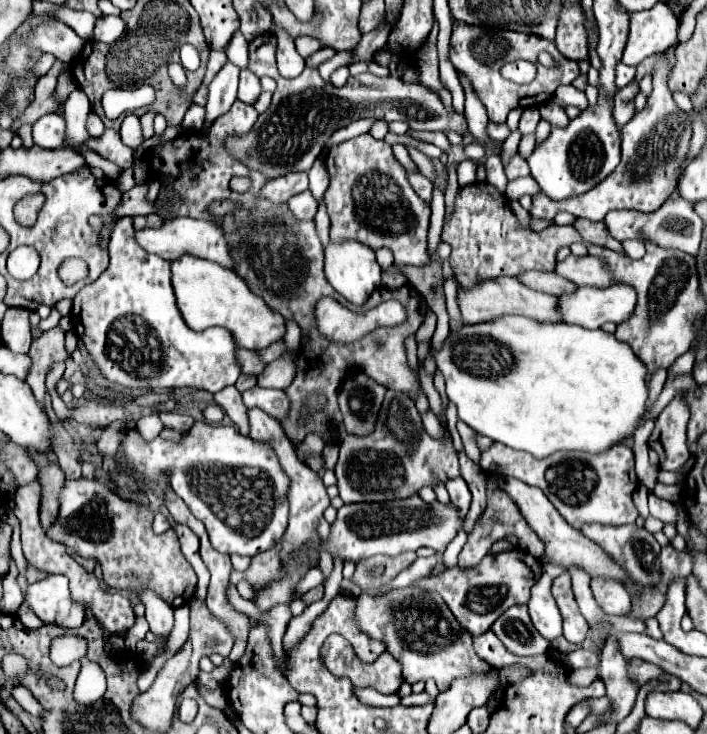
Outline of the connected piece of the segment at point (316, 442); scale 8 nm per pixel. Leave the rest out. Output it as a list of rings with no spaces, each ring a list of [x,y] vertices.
[[[308,433],[304,441],[298,446],[297,456],[304,462],[307,455],[322,452],[325,444],[322,438],[316,433]]]

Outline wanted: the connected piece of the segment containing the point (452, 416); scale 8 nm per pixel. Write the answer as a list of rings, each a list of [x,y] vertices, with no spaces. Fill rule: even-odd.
[[[450,401],[448,403],[445,415],[447,418],[447,429],[451,435],[454,448],[457,450],[457,452],[461,452],[461,450],[463,450],[463,444],[461,444],[461,437],[456,428],[457,420],[459,420],[457,415],[457,408]]]

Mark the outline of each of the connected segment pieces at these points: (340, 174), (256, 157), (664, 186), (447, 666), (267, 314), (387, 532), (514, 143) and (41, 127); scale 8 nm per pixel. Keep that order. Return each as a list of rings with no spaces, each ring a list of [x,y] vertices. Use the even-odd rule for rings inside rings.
[[[361,134],[339,146],[333,146],[325,157],[325,165],[331,176],[329,190],[325,192],[325,206],[327,206],[329,220],[331,220],[333,242],[357,240],[365,246],[371,246],[373,250],[385,246],[393,252],[397,266],[399,264],[423,266],[429,260],[427,228],[429,228],[431,210],[411,188],[407,180],[407,172],[393,156],[393,150],[389,144],[385,144],[383,140],[375,140],[371,134]]]
[[[265,32],[249,42],[249,64],[247,68],[257,76],[271,76],[277,82],[273,100],[269,108],[259,114],[257,122],[247,134],[229,134],[225,146],[233,158],[243,162],[249,170],[261,172],[267,180],[285,176],[287,172],[309,172],[321,150],[327,146],[331,134],[353,120],[373,118],[373,120],[401,120],[407,122],[413,130],[455,130],[465,136],[467,120],[465,114],[447,112],[441,98],[421,84],[405,84],[395,76],[373,76],[359,74],[349,76],[345,86],[337,88],[325,82],[317,68],[305,66],[305,72],[299,78],[283,78],[275,64],[275,36]]]
[[[657,62],[653,74],[653,94],[649,96],[647,106],[623,126],[623,158],[615,172],[609,174],[603,182],[599,182],[599,186],[589,190],[587,194],[567,198],[561,202],[547,198],[547,194],[543,192],[537,194],[533,198],[531,208],[533,216],[553,220],[557,210],[567,210],[573,216],[603,220],[611,210],[627,208],[639,212],[655,212],[661,208],[661,204],[669,198],[671,190],[675,188],[675,166],[679,166],[679,162],[683,160],[683,154],[687,152],[687,142],[691,138],[691,118],[675,106],[671,90],[667,88],[667,78],[667,66],[663,62]]]
[[[407,586],[407,588],[389,590],[375,598],[371,598],[367,594],[359,594],[355,598],[355,618],[353,620],[357,622],[359,628],[363,628],[363,632],[367,636],[371,636],[375,640],[383,640],[387,644],[387,652],[391,652],[403,664],[403,678],[409,684],[433,678],[437,682],[437,688],[443,692],[443,690],[447,690],[451,680],[455,680],[463,674],[485,674],[489,670],[489,664],[475,654],[473,644],[471,644],[471,634],[467,634],[459,626],[459,622],[455,622],[455,616],[451,614],[451,610],[447,608],[447,604],[443,602],[443,598],[437,592]]]
[[[183,256],[171,264],[171,272],[177,306],[189,328],[201,332],[211,326],[223,326],[233,332],[239,348],[249,350],[263,350],[285,336],[283,316],[271,310],[261,296],[253,294],[235,270],[227,270],[217,262]]]
[[[413,494],[411,498],[401,498],[401,500],[385,500],[385,502],[371,502],[371,504],[345,504],[343,508],[339,508],[337,512],[337,520],[331,524],[331,538],[329,542],[323,544],[323,550],[329,550],[333,556],[341,556],[343,560],[361,560],[361,558],[369,558],[375,554],[385,554],[385,556],[399,556],[403,552],[409,550],[419,550],[423,546],[435,548],[439,554],[443,554],[443,550],[447,548],[447,544],[457,536],[457,532],[461,530],[461,516],[459,510],[453,502],[449,504],[441,504],[441,502],[423,502],[417,494]]]
[[[515,130],[504,141],[503,151],[500,155],[504,167],[508,164],[510,158],[517,153],[521,138],[519,130]]]
[[[45,114],[33,124],[33,142],[41,148],[59,148],[65,140],[65,120],[61,114]]]

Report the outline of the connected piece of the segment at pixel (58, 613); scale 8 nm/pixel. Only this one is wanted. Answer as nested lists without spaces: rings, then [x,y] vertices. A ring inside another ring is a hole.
[[[47,576],[45,580],[31,584],[25,602],[43,622],[57,622],[65,628],[79,628],[85,620],[85,606],[71,598],[69,580],[65,576]]]

